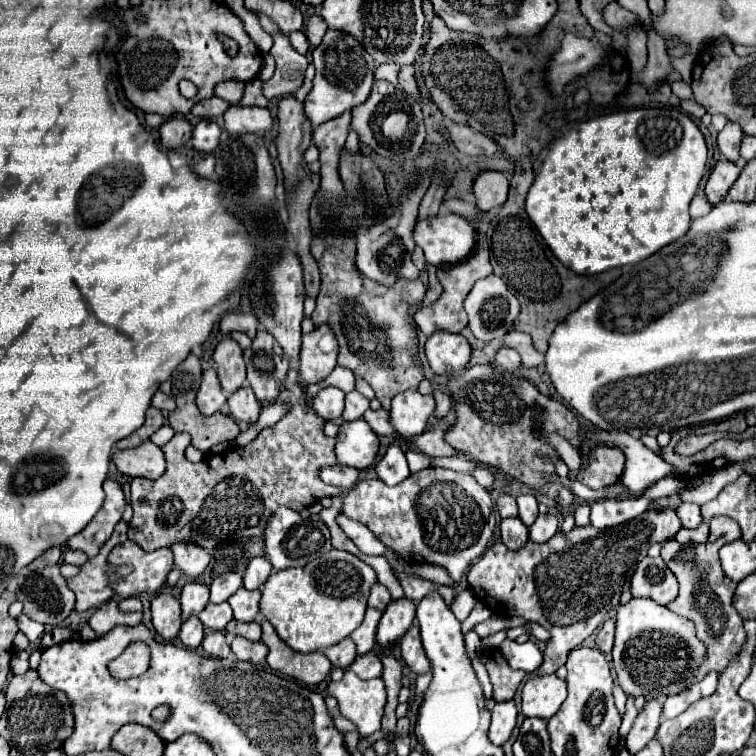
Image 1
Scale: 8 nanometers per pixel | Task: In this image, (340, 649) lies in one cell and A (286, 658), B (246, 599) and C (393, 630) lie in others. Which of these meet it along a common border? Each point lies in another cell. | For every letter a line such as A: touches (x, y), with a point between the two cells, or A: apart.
A: touches (328, 659)
B: apart
C: apart

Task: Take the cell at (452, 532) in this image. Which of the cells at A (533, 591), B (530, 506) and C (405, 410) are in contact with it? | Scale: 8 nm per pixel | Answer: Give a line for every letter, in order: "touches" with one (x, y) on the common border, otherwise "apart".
A: touches (480, 556)
B: apart
C: apart

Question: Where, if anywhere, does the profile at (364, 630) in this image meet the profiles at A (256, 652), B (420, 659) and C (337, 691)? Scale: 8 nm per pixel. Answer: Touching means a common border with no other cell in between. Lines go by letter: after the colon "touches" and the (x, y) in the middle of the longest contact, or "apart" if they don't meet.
A: apart
B: apart
C: apart

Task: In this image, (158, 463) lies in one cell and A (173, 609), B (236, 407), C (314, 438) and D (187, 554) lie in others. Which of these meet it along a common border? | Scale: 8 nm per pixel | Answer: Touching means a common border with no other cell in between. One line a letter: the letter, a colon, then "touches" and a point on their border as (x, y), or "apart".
A: apart
B: apart
C: touches (158, 476)
D: apart

